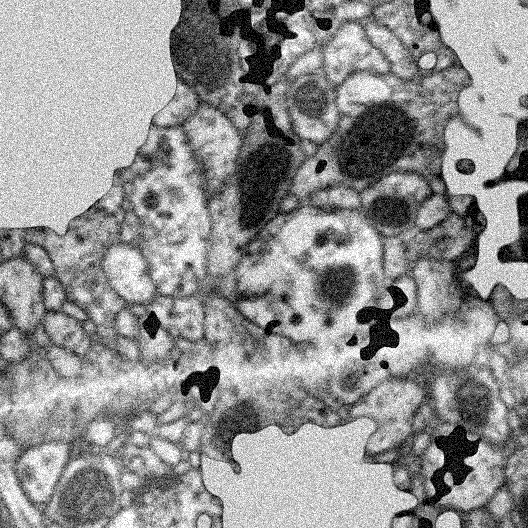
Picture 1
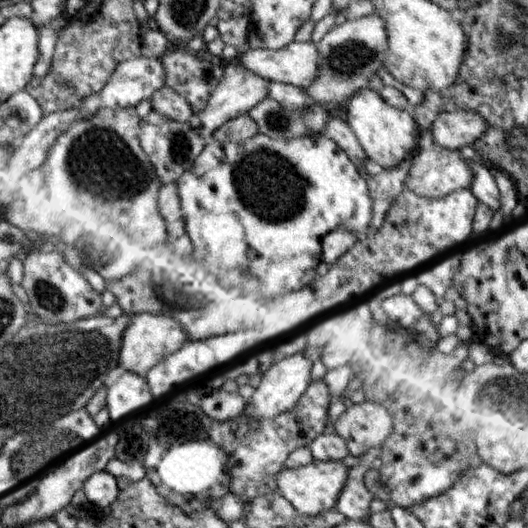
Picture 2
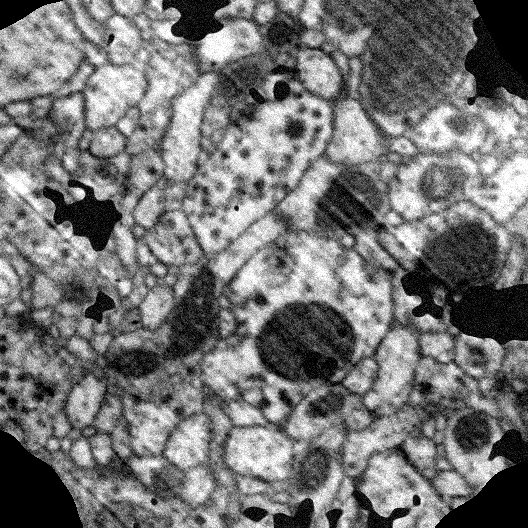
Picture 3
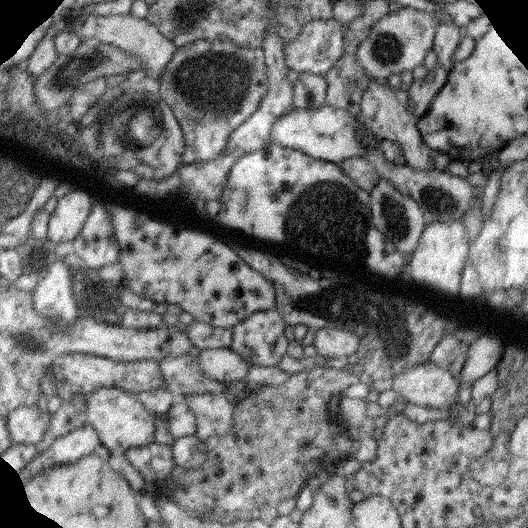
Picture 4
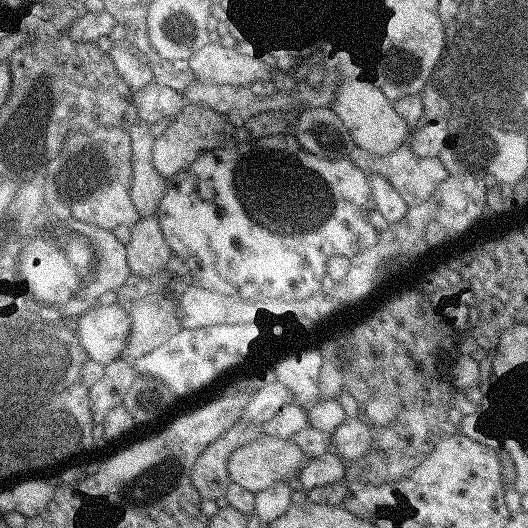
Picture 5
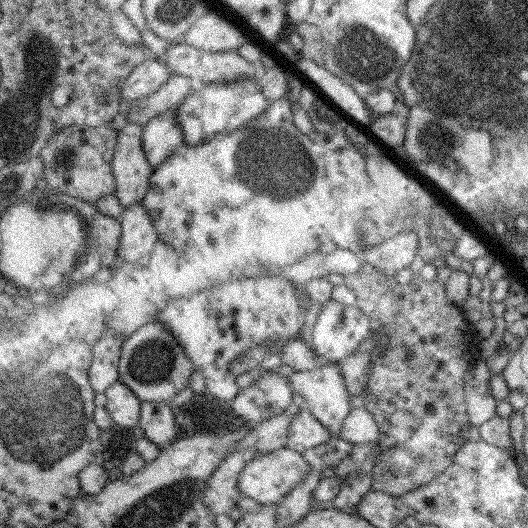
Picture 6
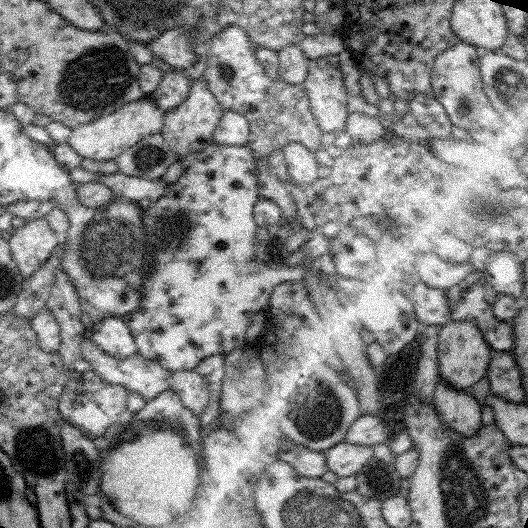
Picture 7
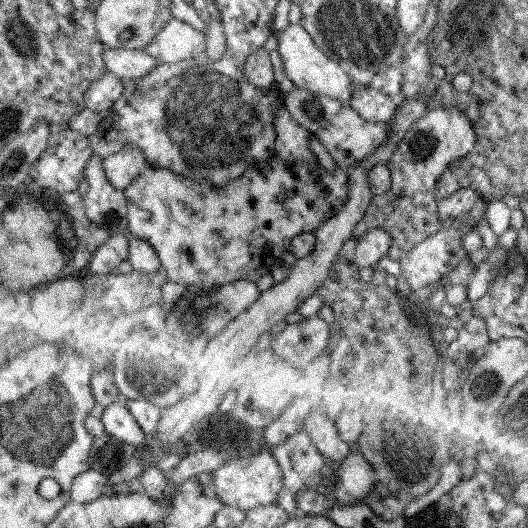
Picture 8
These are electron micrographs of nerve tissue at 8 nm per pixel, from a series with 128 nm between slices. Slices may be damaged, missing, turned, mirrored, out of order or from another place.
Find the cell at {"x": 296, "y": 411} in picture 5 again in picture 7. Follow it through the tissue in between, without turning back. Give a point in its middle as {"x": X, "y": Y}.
{"x": 432, "y": 305}

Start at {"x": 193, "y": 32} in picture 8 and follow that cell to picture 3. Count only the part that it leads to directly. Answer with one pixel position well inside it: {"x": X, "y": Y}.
{"x": 385, "y": 432}

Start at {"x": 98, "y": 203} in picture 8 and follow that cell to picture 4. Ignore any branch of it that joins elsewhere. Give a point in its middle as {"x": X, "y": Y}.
{"x": 253, "y": 135}

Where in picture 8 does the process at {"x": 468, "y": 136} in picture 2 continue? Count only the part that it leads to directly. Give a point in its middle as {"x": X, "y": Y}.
{"x": 376, "y": 107}

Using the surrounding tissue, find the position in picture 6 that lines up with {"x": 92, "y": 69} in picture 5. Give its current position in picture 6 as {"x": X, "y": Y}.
{"x": 90, "y": 53}

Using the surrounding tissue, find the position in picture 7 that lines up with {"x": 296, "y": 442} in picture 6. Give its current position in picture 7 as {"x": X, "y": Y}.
{"x": 447, "y": 312}

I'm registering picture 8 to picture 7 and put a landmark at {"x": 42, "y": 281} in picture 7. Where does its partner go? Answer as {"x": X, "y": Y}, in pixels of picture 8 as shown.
{"x": 158, "y": 66}

